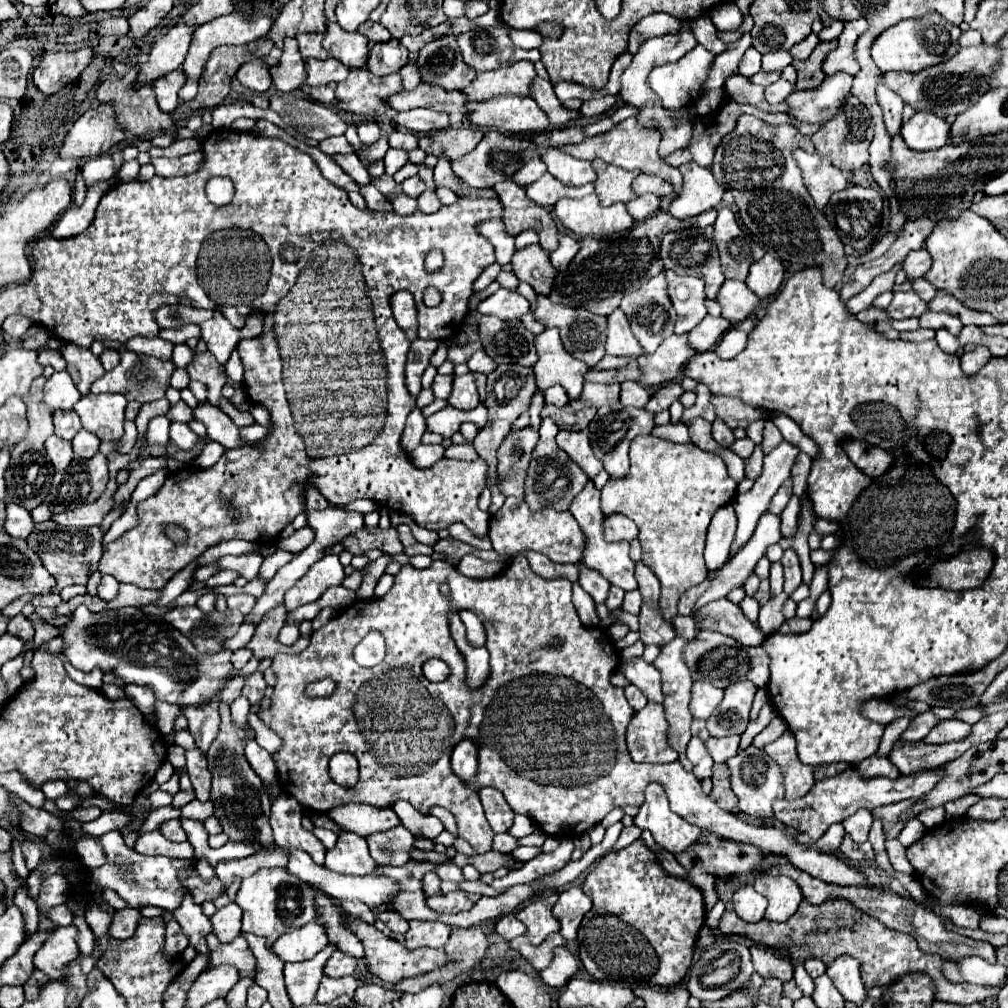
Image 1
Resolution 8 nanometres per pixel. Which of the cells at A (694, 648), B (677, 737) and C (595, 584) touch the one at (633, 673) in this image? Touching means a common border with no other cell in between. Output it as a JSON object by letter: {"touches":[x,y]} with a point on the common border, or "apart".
{"A":"apart","B":{"touches":[661,682]},"C":"apart"}

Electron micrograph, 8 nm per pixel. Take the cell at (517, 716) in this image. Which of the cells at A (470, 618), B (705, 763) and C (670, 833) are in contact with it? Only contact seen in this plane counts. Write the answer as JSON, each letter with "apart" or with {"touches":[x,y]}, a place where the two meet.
{"A":{"touches":[481,619]},"B":{"touches":[696,776]},"C":{"touches":[669,805]}}

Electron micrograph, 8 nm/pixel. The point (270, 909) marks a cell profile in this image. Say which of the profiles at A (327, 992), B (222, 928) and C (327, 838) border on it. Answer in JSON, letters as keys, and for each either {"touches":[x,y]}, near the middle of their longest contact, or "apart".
{"A":"apart","B":{"touches":[242,914]},"C":"apart"}

